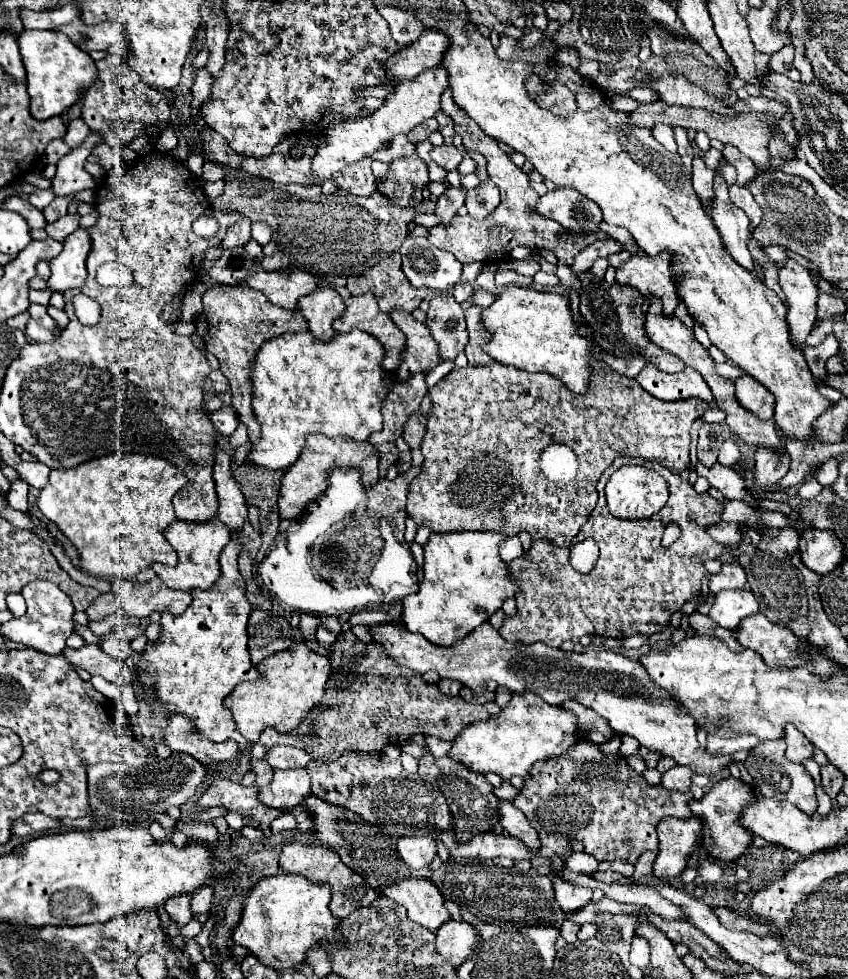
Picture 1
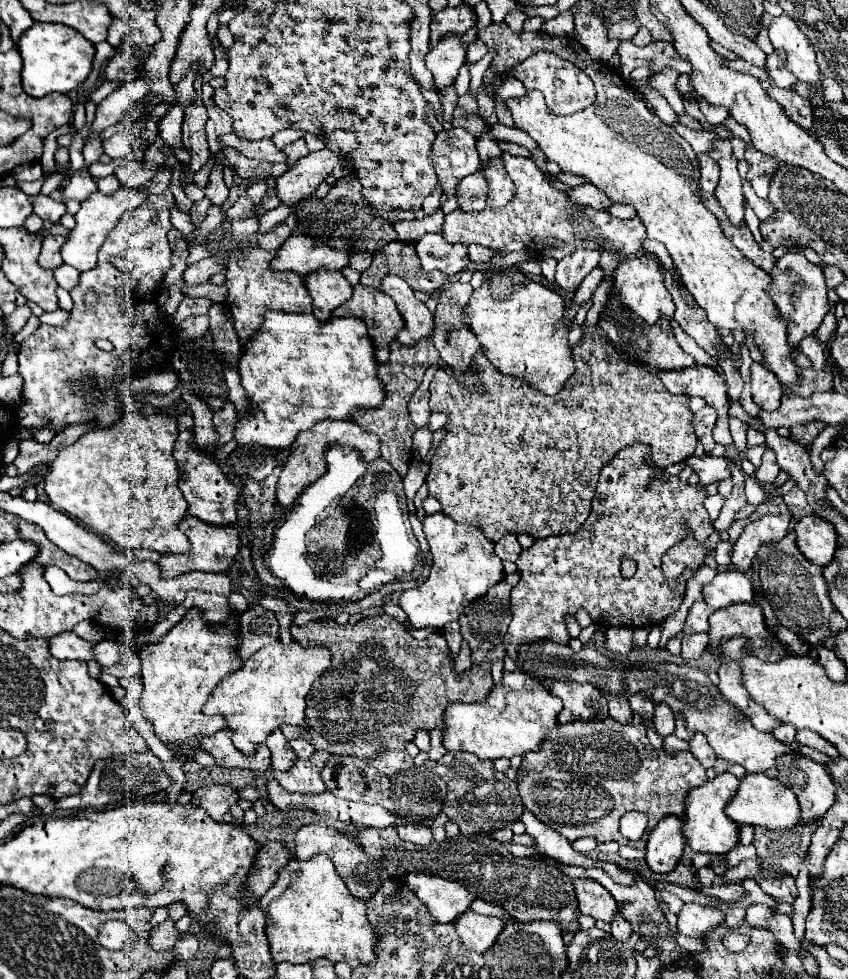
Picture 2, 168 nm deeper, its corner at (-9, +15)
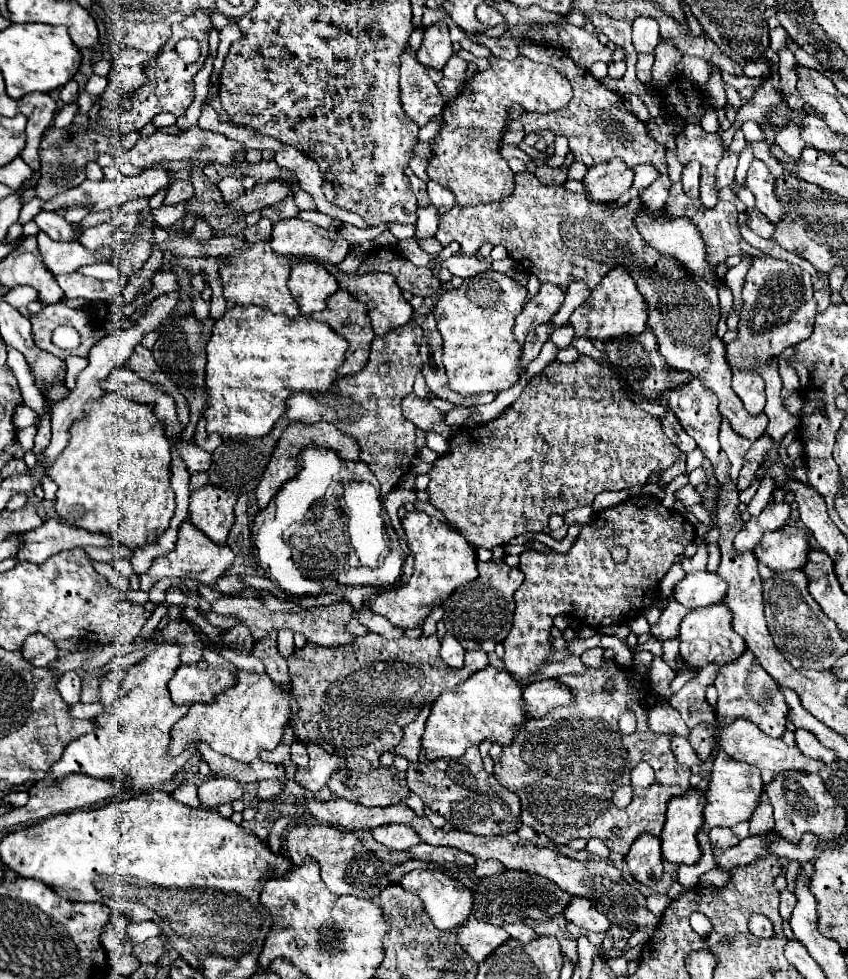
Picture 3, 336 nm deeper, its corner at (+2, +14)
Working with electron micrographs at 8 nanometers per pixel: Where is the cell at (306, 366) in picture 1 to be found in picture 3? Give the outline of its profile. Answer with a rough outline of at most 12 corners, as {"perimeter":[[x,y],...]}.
{"perimeter":[[229,309],[207,343],[207,431],[265,437],[329,391],[347,339]]}

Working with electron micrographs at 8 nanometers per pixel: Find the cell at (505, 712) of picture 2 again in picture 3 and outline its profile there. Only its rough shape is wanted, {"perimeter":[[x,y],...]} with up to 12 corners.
{"perimeter":[[505,669],[441,693],[421,747],[431,761],[507,747],[527,715]]}

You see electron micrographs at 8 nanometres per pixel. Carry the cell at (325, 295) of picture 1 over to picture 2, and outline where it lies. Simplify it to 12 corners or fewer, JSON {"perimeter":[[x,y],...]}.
{"perimeter":[[338,270],[304,278],[312,314],[322,322],[352,296]]}

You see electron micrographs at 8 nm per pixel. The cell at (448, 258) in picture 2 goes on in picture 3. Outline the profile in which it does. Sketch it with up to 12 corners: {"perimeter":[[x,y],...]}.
{"perimeter":[[453,255],[429,269],[449,269],[457,277],[473,277],[487,263],[471,255]]}

